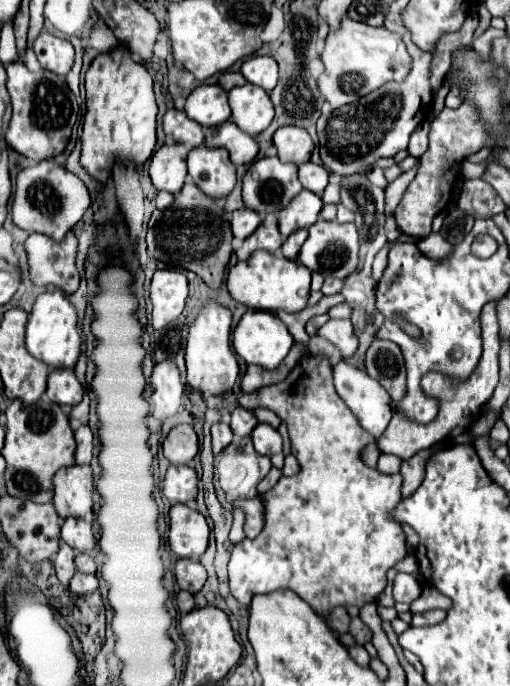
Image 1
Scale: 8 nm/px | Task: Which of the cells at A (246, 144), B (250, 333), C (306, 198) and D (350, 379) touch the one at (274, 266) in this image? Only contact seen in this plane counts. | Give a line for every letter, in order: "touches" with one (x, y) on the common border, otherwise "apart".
A: apart
B: touches (261, 310)
C: touches (295, 231)
D: apart

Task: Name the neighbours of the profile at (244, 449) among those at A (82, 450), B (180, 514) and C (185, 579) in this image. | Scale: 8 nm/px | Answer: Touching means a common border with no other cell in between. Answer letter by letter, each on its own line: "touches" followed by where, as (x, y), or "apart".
A: apart
B: apart
C: apart

